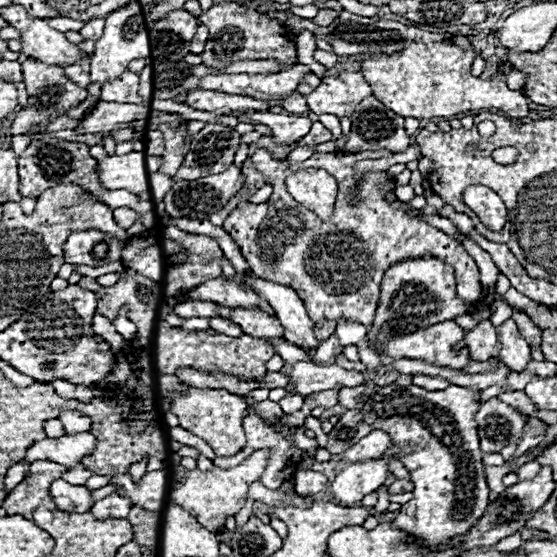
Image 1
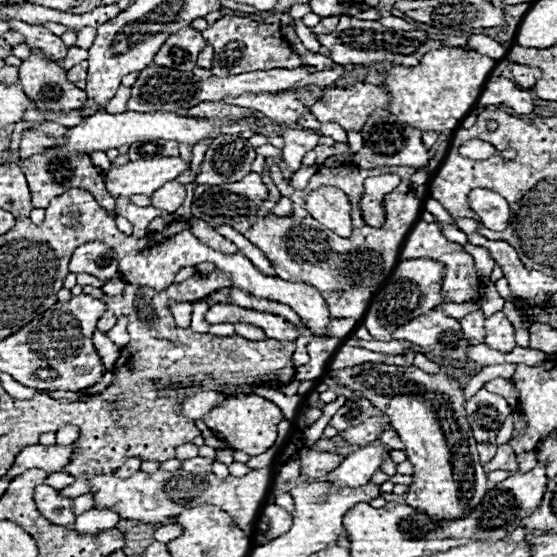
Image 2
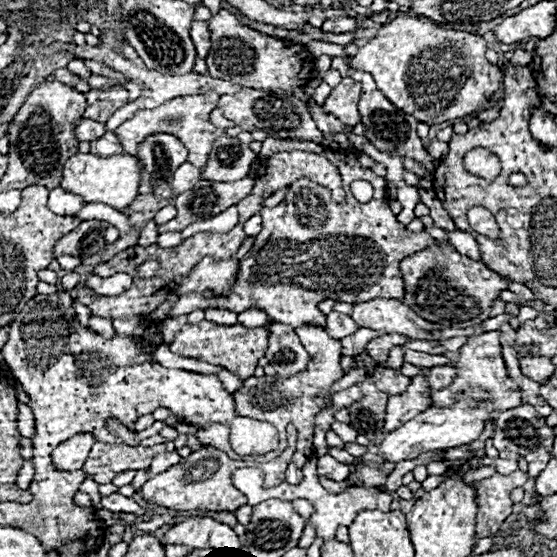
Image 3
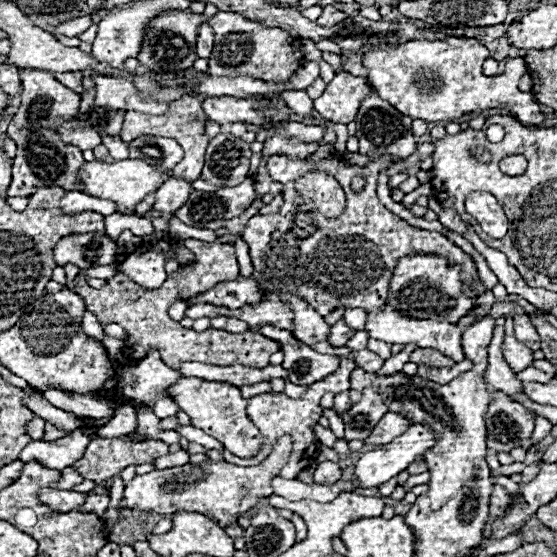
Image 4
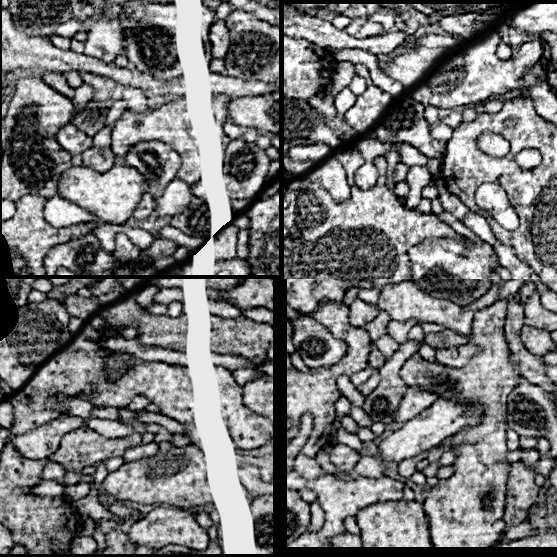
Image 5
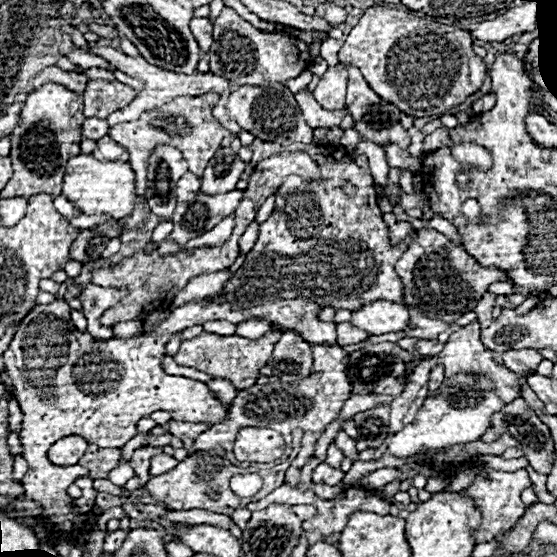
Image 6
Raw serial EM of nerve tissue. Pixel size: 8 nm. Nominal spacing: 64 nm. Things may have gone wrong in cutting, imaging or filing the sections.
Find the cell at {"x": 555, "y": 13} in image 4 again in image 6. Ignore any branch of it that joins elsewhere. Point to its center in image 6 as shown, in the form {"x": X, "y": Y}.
{"x": 523, "y": 20}

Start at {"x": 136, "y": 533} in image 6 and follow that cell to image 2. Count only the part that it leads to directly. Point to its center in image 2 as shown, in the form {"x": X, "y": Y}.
{"x": 156, "y": 556}

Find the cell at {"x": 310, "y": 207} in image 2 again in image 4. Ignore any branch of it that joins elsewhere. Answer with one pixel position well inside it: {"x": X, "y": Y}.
{"x": 324, "y": 189}

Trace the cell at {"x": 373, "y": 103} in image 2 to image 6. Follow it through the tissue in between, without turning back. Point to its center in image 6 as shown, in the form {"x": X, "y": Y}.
{"x": 331, "y": 94}

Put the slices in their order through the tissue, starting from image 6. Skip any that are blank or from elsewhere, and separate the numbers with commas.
6, 3, 5, 4, 1, 2

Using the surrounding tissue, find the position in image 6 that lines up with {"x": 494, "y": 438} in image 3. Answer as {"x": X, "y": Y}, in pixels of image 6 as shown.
{"x": 492, "y": 435}

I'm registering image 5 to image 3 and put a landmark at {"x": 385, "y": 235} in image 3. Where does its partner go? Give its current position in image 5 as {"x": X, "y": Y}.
{"x": 391, "y": 224}

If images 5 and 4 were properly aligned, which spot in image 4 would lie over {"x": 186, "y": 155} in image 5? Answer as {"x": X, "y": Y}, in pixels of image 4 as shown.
{"x": 189, "y": 151}

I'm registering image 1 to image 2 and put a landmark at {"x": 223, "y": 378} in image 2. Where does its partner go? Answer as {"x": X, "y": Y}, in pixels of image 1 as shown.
{"x": 198, "y": 373}

